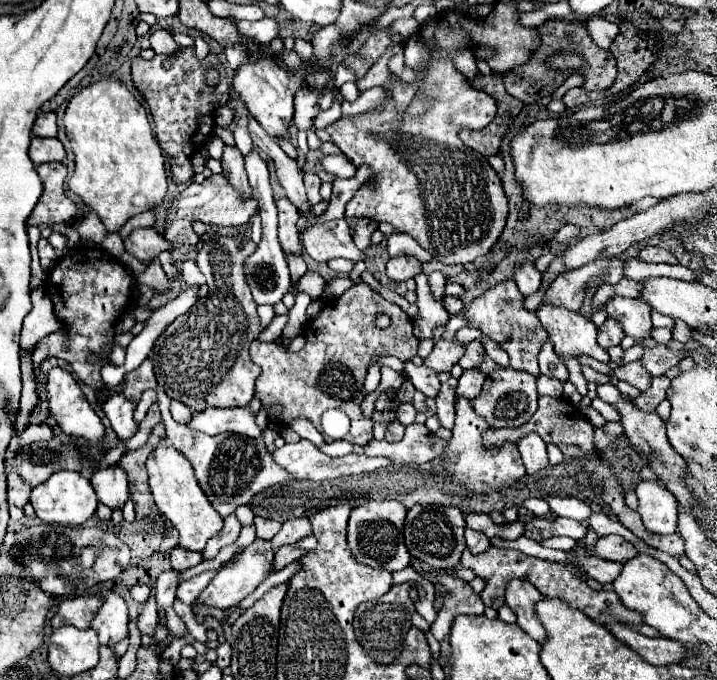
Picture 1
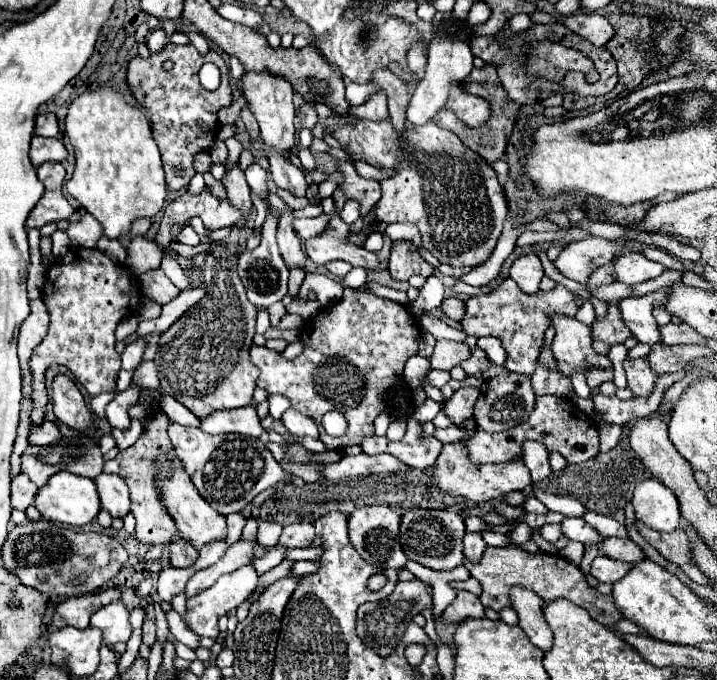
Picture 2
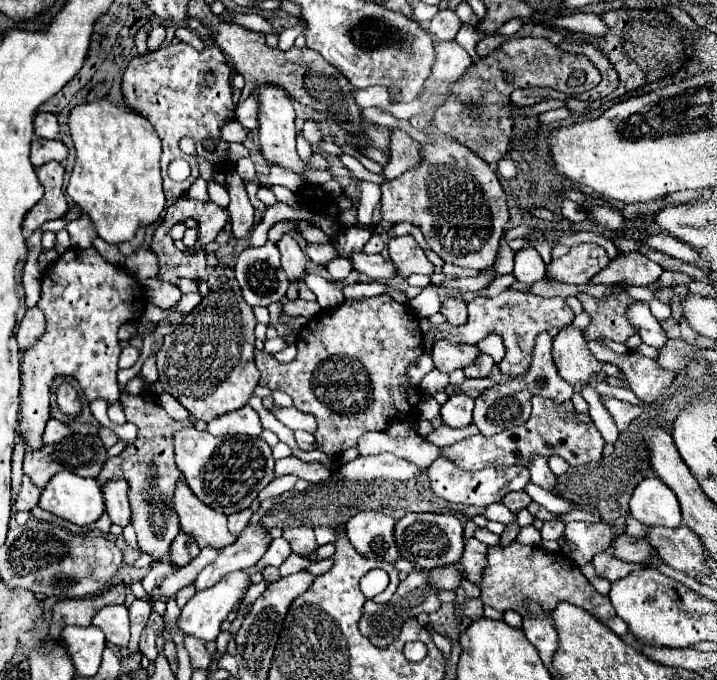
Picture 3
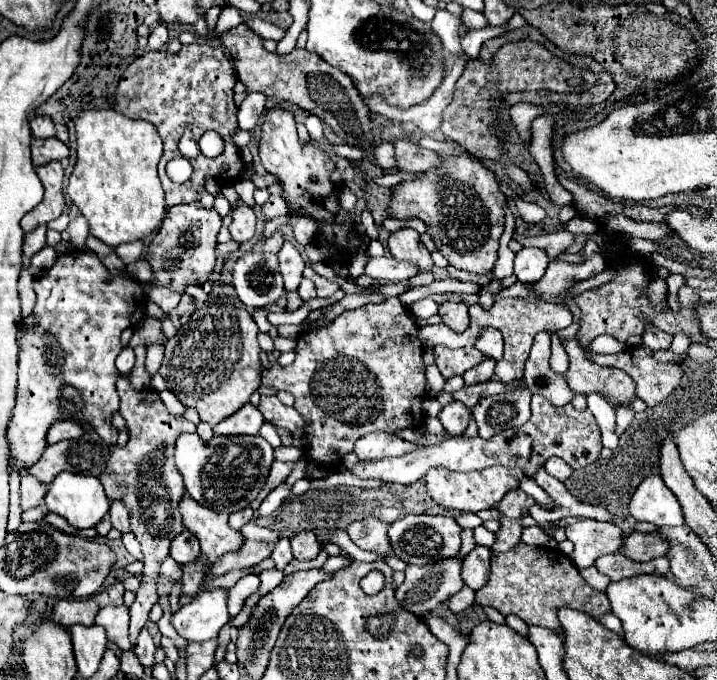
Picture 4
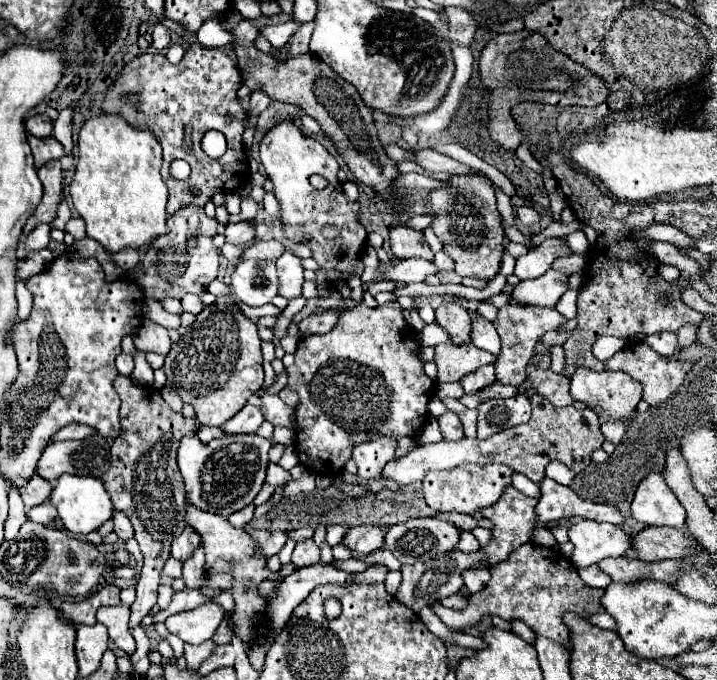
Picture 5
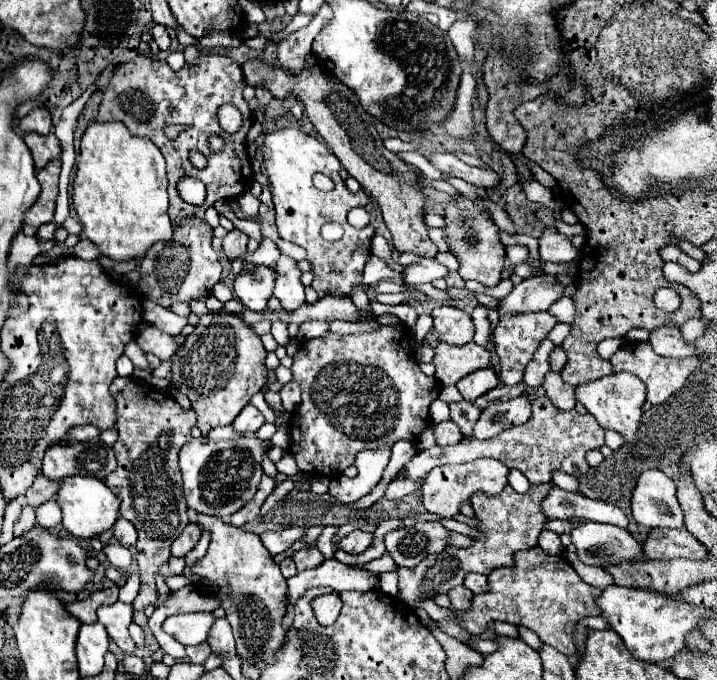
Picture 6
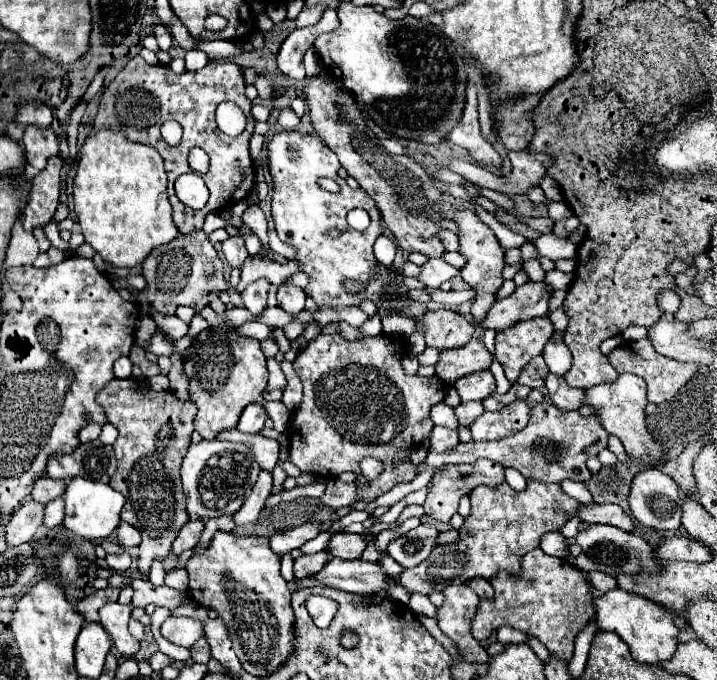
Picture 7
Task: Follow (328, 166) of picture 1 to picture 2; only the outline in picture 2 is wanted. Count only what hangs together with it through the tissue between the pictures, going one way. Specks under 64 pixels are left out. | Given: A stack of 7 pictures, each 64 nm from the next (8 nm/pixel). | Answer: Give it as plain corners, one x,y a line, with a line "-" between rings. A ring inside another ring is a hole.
340,162
340,172
344,174
344,196
350,200
360,202
360,214
362,218
370,214
370,210
380,200
380,184
376,180
360,178
352,164

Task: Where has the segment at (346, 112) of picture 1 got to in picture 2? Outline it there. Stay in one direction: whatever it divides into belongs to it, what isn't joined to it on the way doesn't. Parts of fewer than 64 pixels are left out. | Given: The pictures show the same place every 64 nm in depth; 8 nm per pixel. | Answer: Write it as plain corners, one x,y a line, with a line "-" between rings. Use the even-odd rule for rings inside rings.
380,92
372,96
362,106
351,106
350,116
355,118
366,118
366,120
388,120
388,106
386,106
386,94

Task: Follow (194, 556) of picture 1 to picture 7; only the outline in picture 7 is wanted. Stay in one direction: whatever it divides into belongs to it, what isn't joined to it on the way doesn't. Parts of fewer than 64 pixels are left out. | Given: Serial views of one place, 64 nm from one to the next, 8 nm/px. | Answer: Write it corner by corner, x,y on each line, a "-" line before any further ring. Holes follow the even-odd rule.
190,520
188,524
184,524
172,544
172,552
174,554
182,554
184,550
190,550
198,544
200,534
204,530
204,520

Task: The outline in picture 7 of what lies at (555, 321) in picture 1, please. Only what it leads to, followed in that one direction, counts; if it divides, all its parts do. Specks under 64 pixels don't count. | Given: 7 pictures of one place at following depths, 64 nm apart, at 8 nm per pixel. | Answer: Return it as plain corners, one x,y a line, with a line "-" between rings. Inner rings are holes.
620,374
618,380
612,384
598,384
596,388
586,390
586,404
598,410
596,416
612,436
620,438
620,442
626,448
626,454
644,464
660,466
662,458
666,456
666,446
658,444
646,428
646,414
644,414
646,402
648,400
646,400
644,380
640,380
636,374

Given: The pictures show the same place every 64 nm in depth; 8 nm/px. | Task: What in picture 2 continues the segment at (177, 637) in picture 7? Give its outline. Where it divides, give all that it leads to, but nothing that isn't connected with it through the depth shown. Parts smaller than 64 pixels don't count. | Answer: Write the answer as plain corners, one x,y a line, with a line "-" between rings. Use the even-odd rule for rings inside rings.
246,564
244,568
238,568
236,572
220,576
220,580
212,588
208,588
208,590
204,590
204,592
200,592
188,600
188,604
186,604
186,626
198,636
216,638
220,632
218,630
218,618
228,614
230,610
238,608
252,594
256,584
258,584
258,574
254,570
254,564

